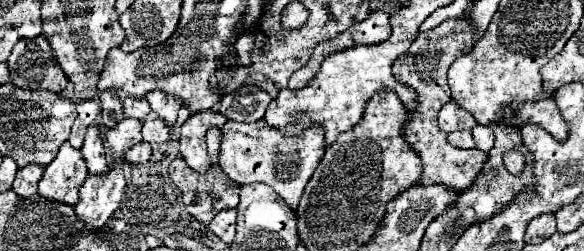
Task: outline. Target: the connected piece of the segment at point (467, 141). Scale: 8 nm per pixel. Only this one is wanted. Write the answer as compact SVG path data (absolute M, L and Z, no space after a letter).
M469 130L451 132L449 134L449 144L455 146L455 148L475 148L475 142L473 142L473 136L471 136Z

